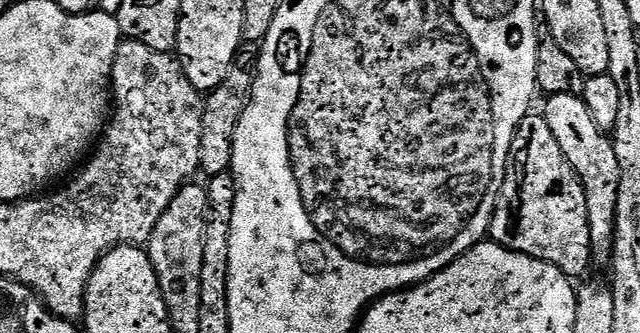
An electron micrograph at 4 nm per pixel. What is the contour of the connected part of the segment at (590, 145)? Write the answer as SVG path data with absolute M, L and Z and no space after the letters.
M567 91L557 96L548 96L545 99L546 102L544 109L542 109L542 115L546 126L550 126L550 134L554 136L554 142L558 142L566 162L572 167L572 173L580 180L580 185L584 188L593 257L597 261L604 260L604 262L608 262L612 258L612 242L616 239L616 229L618 227L617 216L615 214L615 208L618 206L619 192L619 166L618 158L615 157L615 152L618 148L615 143L611 144L608 141L609 137L597 127L583 99L579 95L572 95L571 91Z

